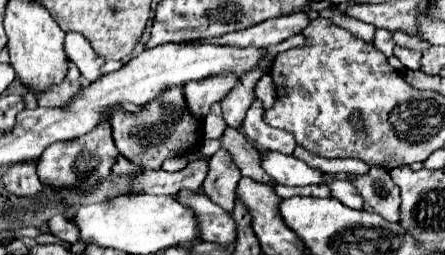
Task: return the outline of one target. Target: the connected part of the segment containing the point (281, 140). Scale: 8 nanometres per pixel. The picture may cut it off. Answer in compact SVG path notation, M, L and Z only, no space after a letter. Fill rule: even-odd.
M254 100L254 104L250 106L250 110L244 118L244 124L242 124L244 134L262 150L292 154L294 148L296 148L294 136L284 132L284 130L268 128L268 124L264 124L264 120L262 120L262 114L264 114L262 102Z

